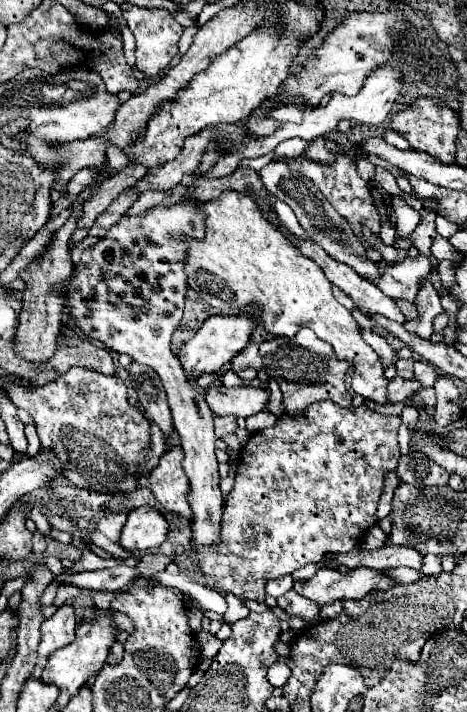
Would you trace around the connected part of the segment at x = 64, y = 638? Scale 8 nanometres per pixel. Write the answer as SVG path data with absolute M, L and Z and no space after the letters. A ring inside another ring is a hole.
M63 605L55 611L53 617L49 617L47 621L43 621L41 625L41 643L39 643L39 657L37 657L37 665L33 669L33 677L41 679L41 671L47 665L49 655L59 649L65 647L67 643L71 643L71 639L75 639L75 609L73 605Z

